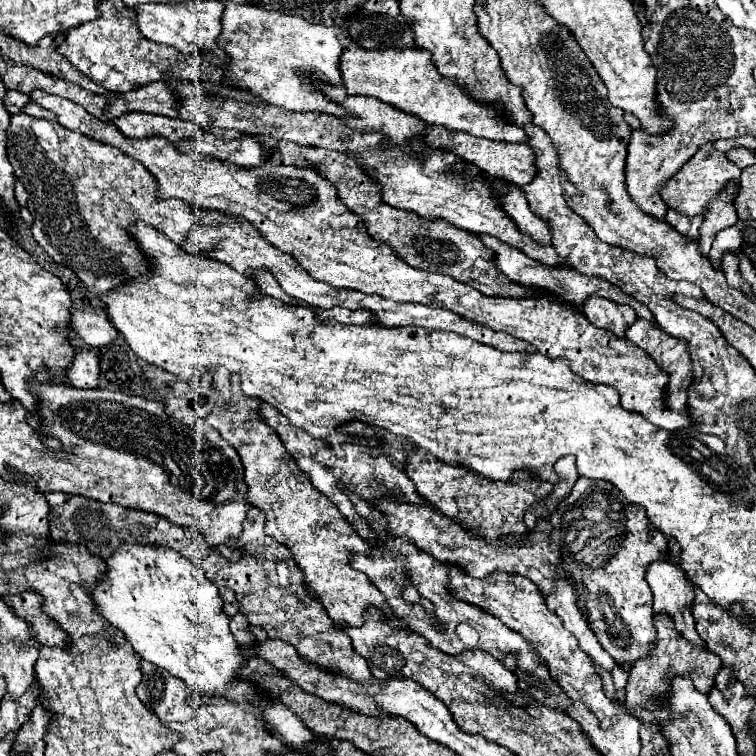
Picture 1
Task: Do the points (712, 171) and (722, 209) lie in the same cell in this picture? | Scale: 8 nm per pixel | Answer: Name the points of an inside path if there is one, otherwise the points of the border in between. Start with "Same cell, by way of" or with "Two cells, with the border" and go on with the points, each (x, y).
Two cells, with the border (703, 216), (704, 212), (708, 209), (710, 202), (713, 200), (713, 197), (719, 196), (730, 184), (733, 184), (733, 187), (735, 187), (735, 195)

